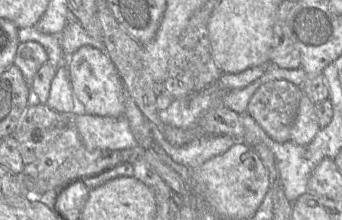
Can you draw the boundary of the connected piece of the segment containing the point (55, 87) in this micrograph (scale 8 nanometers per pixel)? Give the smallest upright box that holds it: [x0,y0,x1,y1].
[45,65,86,115]

